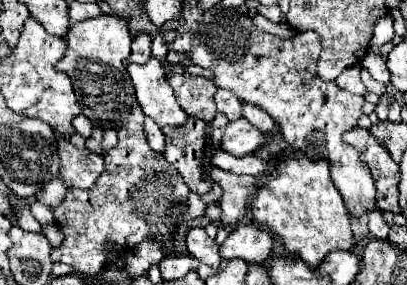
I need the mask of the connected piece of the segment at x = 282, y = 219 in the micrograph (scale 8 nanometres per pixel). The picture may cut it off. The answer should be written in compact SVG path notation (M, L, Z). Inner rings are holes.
M303 153L283 155L269 173L267 183L259 187L251 203L251 213L261 227L277 233L283 247L303 259L311 269L317 269L333 249L353 249L349 211L331 183L329 161L311 161Z

